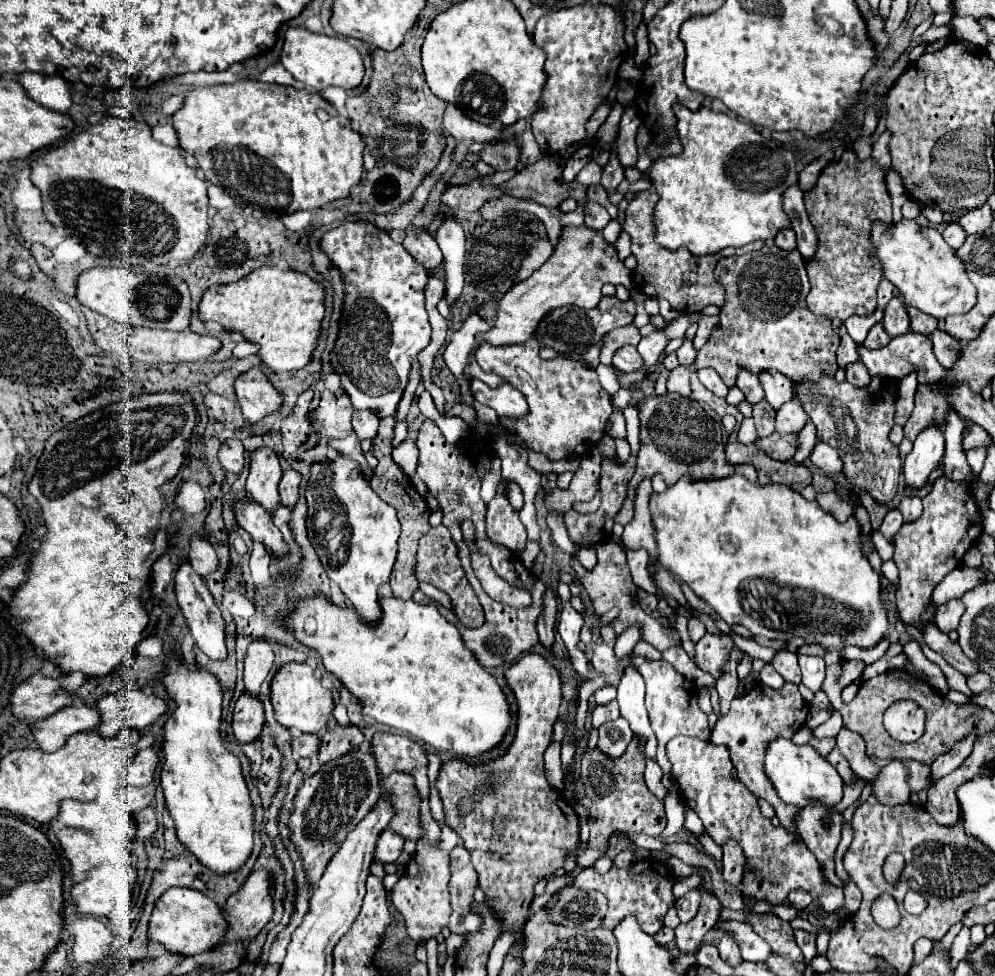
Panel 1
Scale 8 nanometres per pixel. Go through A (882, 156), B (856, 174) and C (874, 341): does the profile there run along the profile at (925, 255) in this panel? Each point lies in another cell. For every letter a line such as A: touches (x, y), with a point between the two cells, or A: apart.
A: apart
B: touches (871, 244)
C: apart

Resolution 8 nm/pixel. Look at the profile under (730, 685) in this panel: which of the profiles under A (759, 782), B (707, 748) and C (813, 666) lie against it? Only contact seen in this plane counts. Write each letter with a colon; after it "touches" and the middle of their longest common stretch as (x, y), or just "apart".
A: touches (728, 709)
B: apart
C: apart

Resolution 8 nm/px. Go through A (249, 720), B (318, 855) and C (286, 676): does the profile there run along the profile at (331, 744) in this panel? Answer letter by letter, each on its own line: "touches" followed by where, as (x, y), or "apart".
A: apart
B: touches (342, 755)
C: touches (325, 727)

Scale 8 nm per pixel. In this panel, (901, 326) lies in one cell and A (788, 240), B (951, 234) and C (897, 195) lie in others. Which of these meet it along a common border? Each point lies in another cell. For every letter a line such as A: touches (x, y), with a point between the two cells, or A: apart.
A: apart
B: apart
C: apart

